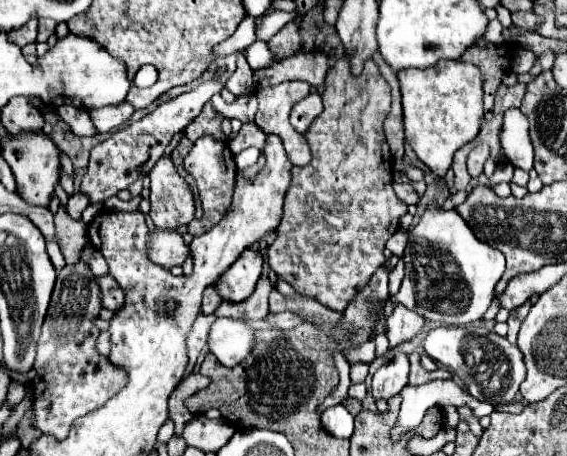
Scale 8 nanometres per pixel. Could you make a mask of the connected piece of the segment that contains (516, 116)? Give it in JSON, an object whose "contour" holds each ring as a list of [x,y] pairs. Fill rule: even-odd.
{"contour":[[[508,109],[500,127],[500,145],[502,157],[488,157],[484,163],[484,174],[490,178],[500,163],[510,163],[524,171],[532,169],[534,149],[528,135],[528,119],[520,109]]]}

